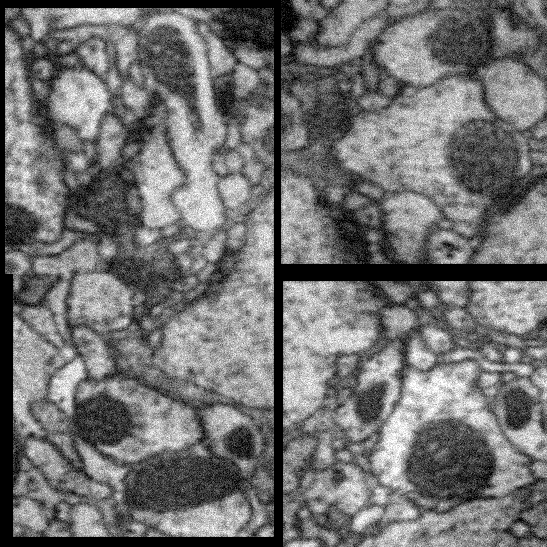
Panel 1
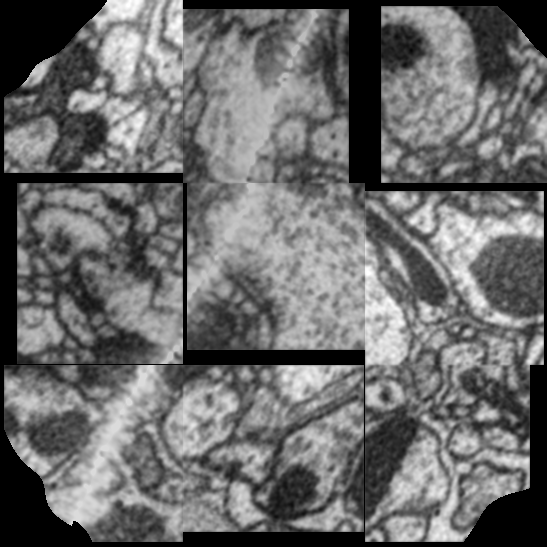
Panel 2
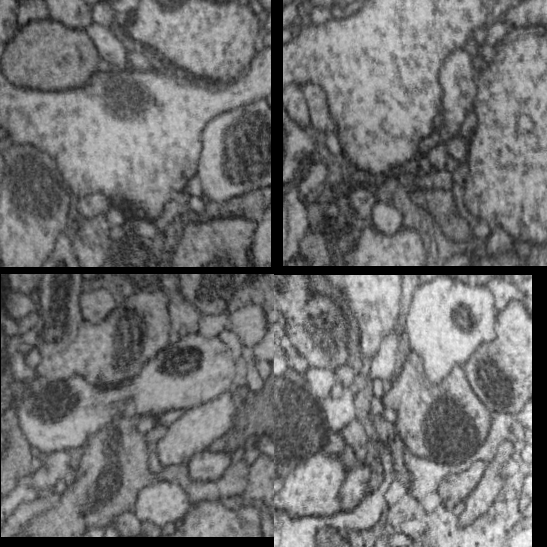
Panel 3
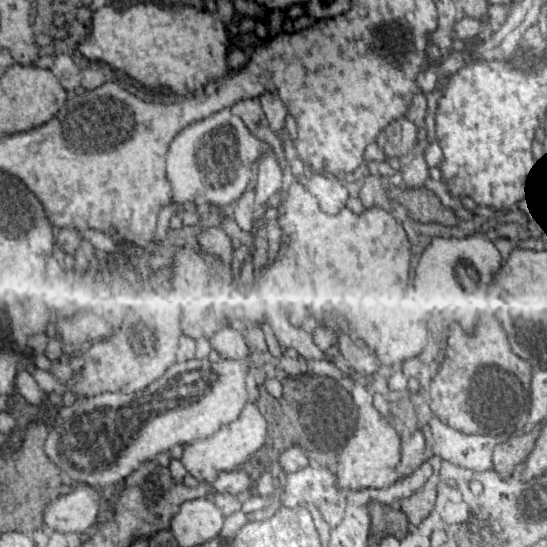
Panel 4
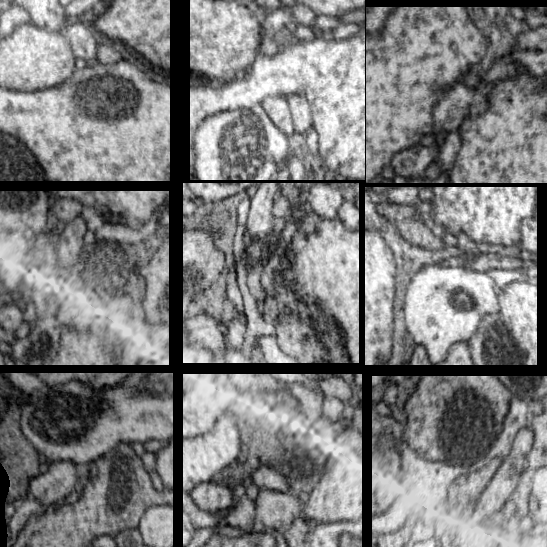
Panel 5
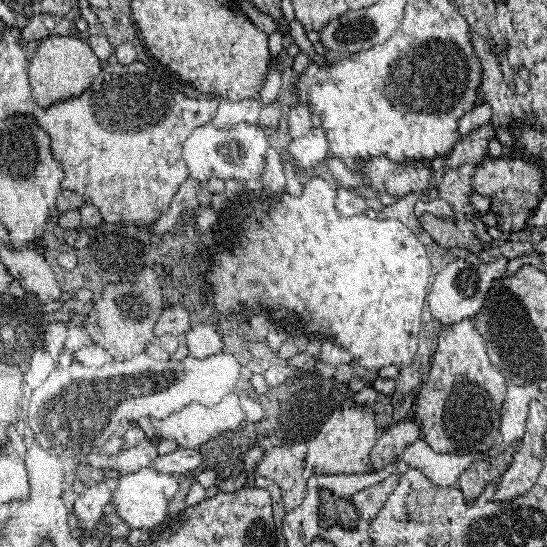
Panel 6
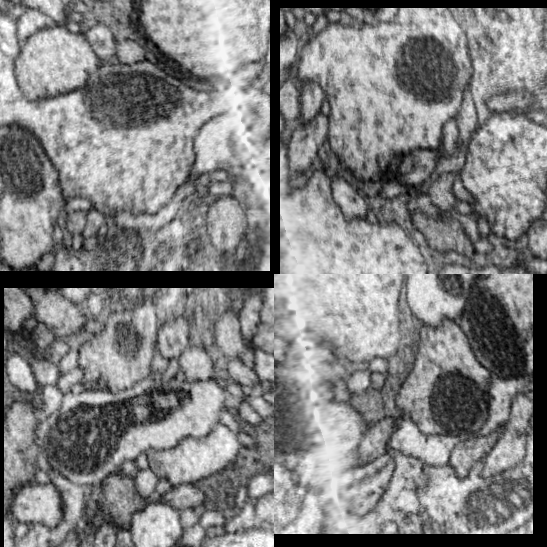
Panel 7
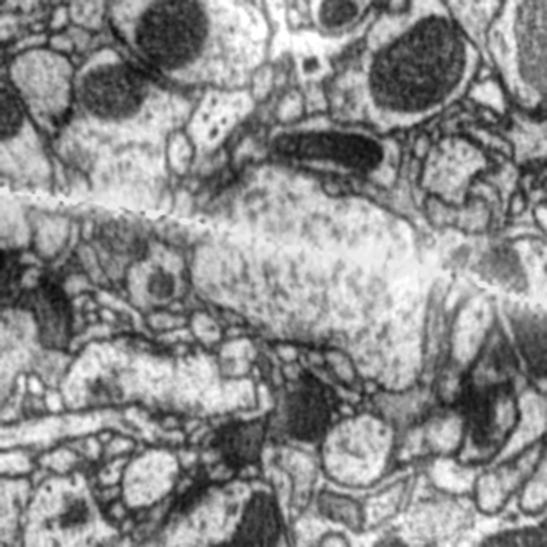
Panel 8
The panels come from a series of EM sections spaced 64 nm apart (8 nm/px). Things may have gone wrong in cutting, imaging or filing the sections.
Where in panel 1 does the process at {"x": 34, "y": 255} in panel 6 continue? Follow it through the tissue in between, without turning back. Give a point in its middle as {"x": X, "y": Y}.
{"x": 364, "y": 3}

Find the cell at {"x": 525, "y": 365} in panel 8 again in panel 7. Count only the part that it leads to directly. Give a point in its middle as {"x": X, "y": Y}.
{"x": 505, "y": 323}

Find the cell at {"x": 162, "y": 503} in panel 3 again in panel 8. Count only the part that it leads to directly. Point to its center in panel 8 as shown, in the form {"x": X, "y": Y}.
{"x": 149, "y": 477}

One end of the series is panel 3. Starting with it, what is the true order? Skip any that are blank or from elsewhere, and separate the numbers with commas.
3, 5, 4, 7, 6, 1, 2, 8

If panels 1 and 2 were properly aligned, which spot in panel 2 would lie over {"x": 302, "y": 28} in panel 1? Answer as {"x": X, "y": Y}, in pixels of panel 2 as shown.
{"x": 104, "y": 120}

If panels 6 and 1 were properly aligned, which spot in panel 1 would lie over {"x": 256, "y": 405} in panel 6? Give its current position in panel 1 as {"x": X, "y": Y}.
{"x": 156, "y": 239}

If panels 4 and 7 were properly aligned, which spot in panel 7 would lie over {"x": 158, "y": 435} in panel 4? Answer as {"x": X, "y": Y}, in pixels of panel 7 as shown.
{"x": 133, "y": 442}

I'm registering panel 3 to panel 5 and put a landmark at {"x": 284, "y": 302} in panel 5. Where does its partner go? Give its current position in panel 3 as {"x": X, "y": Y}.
{"x": 296, "y": 300}

